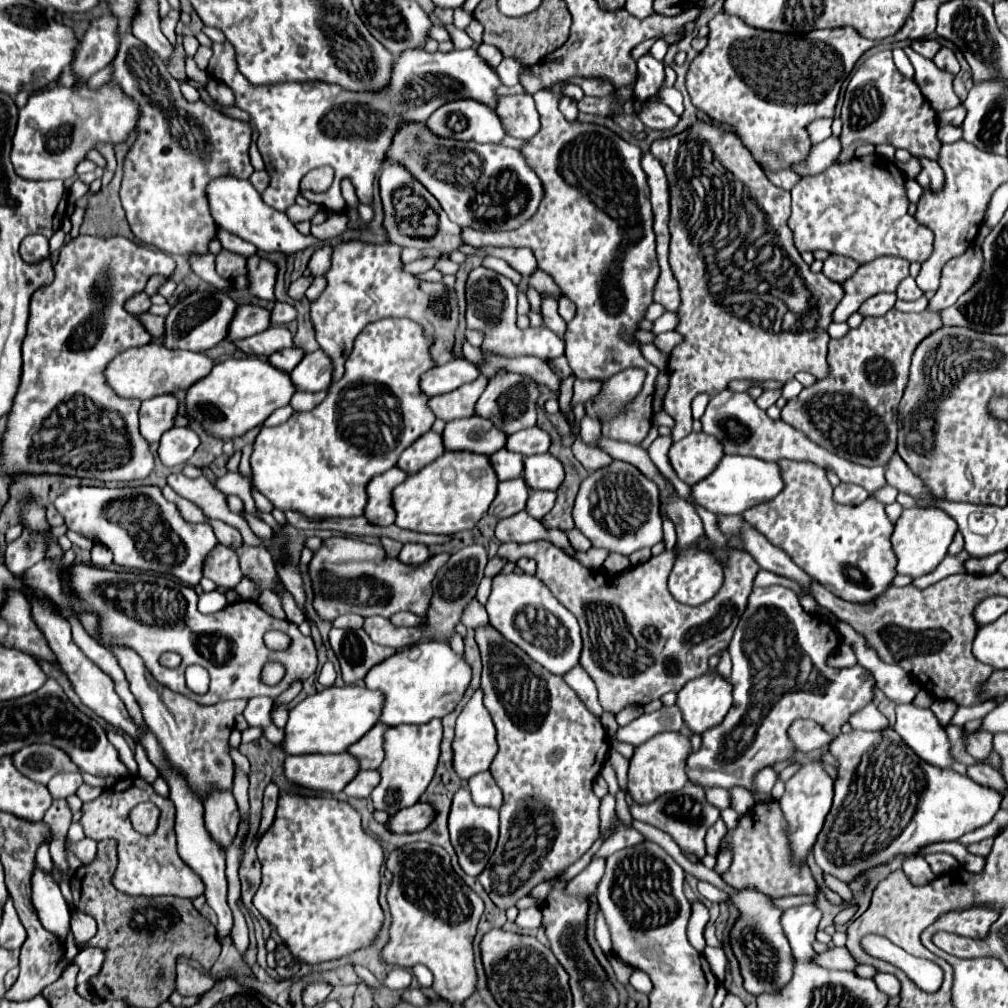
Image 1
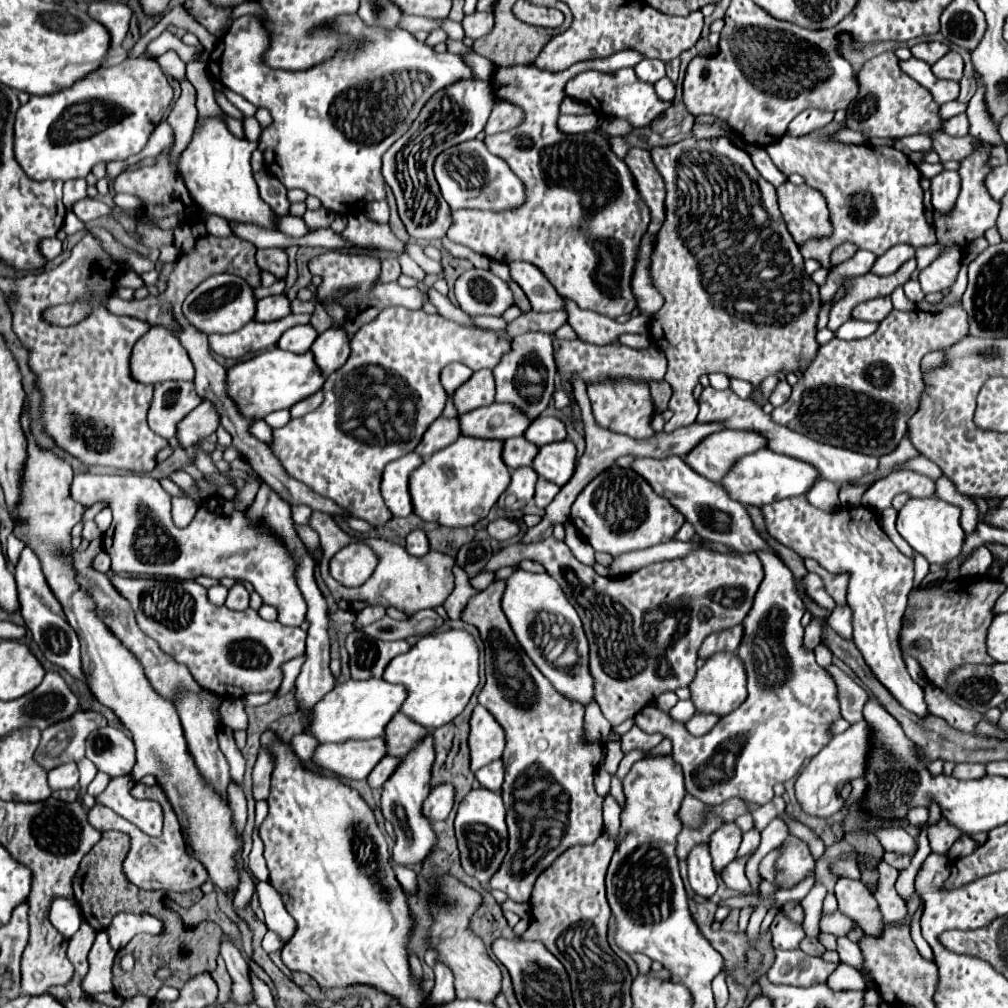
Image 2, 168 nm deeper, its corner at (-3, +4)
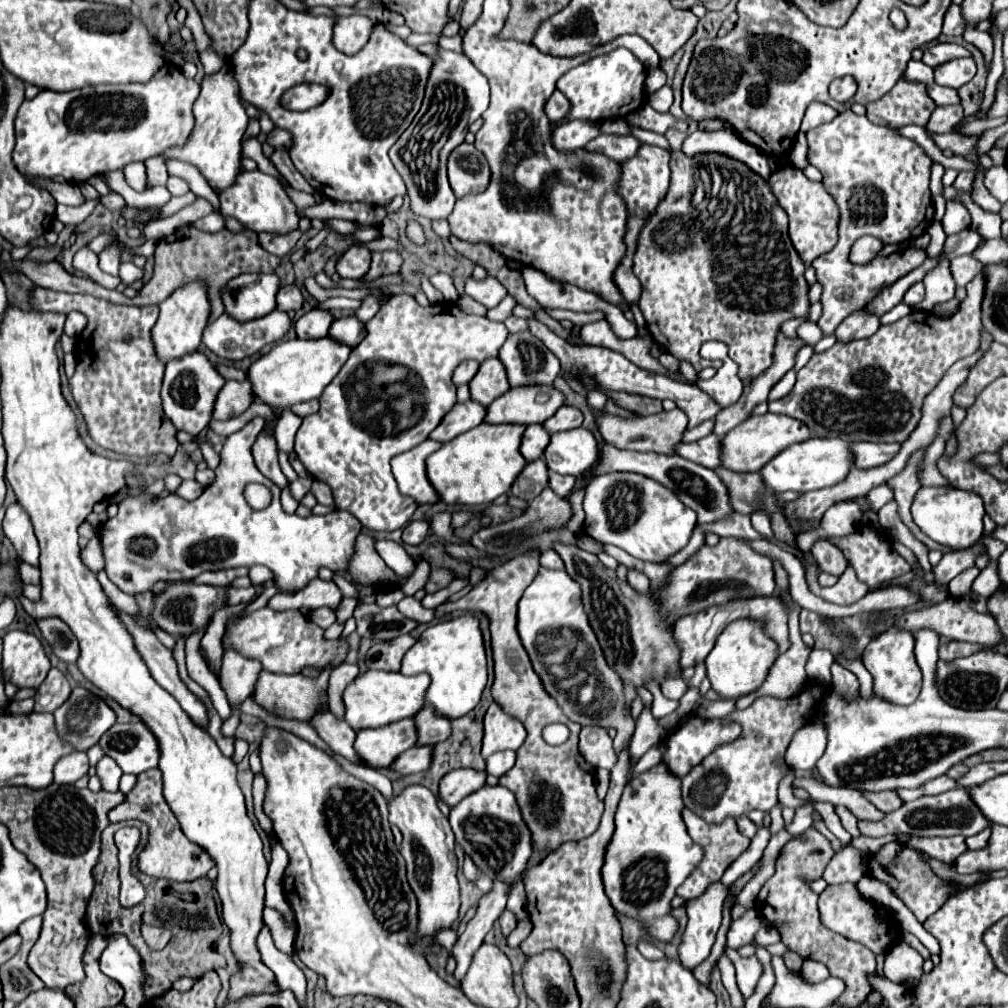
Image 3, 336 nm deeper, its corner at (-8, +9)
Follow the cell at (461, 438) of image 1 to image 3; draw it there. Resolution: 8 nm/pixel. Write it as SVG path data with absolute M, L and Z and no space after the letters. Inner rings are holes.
M523 386L523 388L511 388L503 396L499 396L491 406L487 406L485 422L501 424L541 424L551 414L563 406L565 396L553 388L553 386Z

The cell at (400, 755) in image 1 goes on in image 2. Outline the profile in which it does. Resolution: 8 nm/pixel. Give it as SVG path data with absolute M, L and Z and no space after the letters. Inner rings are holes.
M428 733L426 737L422 737L422 741L410 753L406 753L406 757L400 759L396 771L390 775L390 779L382 787L380 809L382 809L382 815L394 825L396 847L392 851L392 857L400 865L424 861L424 857L432 851L434 841L436 841L430 821L426 821L426 817L422 815L422 803L430 793L434 757L436 757L434 737L432 737L432 733Z

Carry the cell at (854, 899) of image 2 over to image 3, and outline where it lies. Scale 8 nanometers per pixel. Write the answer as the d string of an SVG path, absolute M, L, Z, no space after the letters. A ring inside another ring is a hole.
M899 941L895 948L891 948L891 952L887 952L883 972L891 982L903 984L908 979L922 976L923 962L924 959L915 949Z

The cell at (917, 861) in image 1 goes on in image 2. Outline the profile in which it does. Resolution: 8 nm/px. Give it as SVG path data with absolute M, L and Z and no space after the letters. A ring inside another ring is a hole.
M900 827L876 829L874 835L880 839L884 851L894 851L894 853L900 853L900 855L914 857L914 853L918 849L916 839L910 833L906 833L904 829L900 829Z

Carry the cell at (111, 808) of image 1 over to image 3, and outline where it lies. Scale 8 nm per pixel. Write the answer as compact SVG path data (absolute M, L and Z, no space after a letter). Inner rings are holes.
M155 768L155 770L147 770L147 772L139 774L135 788L129 792L129 798L125 798L123 804L115 806L109 812L111 822L123 822L123 820L131 820L131 818L139 818L149 826L149 844L139 854L139 862L137 862L141 872L155 876L155 878L189 882L189 880L207 876L207 872L215 866L215 860L209 856L209 852L203 850L201 846L193 844L191 840L187 840L187 836L181 832L177 818L173 816L171 808L167 806L167 802L163 798L161 770Z

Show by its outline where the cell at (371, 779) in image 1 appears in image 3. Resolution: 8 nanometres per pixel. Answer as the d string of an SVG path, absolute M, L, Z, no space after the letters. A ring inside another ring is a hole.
M413 746L407 752L403 752L391 768L395 768L401 774L415 774L415 772L423 772L431 766L431 758L433 758L433 746Z

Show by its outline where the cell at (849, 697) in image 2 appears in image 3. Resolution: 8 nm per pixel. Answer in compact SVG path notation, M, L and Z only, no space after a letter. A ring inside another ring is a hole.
M835 662L831 666L831 674L833 674L833 690L837 690L843 696L855 696L855 692L859 690L859 682L853 672L849 672L847 668L841 668Z

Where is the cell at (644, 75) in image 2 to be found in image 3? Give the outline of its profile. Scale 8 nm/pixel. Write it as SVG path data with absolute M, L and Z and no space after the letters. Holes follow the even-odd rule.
M651 68L647 72L647 78L645 78L645 94L657 92L661 86L665 86L665 82L667 82L667 78L665 78L663 70L661 68Z

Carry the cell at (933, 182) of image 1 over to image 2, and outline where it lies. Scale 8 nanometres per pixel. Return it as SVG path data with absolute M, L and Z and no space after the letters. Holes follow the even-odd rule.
M942 171L936 177L930 179L930 193L932 193L932 205L938 211L950 211L950 205L954 203L954 197L958 195L960 177L956 171Z

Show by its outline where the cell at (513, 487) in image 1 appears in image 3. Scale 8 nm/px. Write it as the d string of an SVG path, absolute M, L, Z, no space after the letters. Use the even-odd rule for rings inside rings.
M539 458L539 460L529 462L529 464L523 468L523 472L517 476L511 492L513 492L517 498L523 498L525 502L529 502L529 500L533 500L547 484L549 484L549 468L547 468L545 458Z

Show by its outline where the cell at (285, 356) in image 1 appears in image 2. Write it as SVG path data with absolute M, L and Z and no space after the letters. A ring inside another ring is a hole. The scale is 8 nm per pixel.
M296 325L280 337L278 347L284 351L290 351L290 353L306 353L306 351L310 351L316 337L318 337L318 333L314 331L312 325Z

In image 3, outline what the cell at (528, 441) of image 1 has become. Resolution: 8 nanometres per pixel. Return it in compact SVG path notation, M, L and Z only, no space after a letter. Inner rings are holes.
M561 406L549 420L543 422L543 426L555 434L555 432L563 432L563 430L573 430L579 428L583 424L583 414L581 410L573 408L573 406Z

